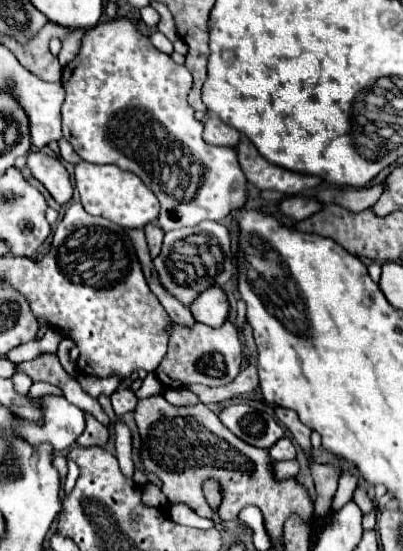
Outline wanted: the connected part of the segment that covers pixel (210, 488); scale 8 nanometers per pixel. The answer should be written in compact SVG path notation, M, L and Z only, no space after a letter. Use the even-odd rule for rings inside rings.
M216 482L204 484L204 492L206 492L206 498L208 498L208 502L212 504L212 508L218 508L218 504L220 504L220 492L218 492Z

